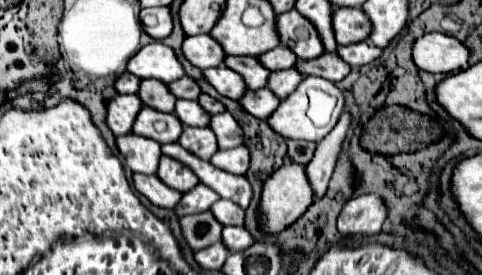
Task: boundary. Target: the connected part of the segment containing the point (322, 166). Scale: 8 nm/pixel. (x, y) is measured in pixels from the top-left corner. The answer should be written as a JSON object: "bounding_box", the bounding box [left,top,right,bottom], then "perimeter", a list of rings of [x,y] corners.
{"bounding_box":[307,110,351,198],"perimeter":[[[345,110],[341,114],[337,126],[333,128],[333,132],[329,132],[321,142],[317,142],[315,156],[307,164],[309,176],[313,178],[313,190],[315,190],[317,198],[321,198],[325,194],[325,190],[327,190],[329,178],[331,178],[333,168],[337,164],[337,158],[339,158],[339,152],[343,148],[349,126],[351,126],[351,114]]]}

